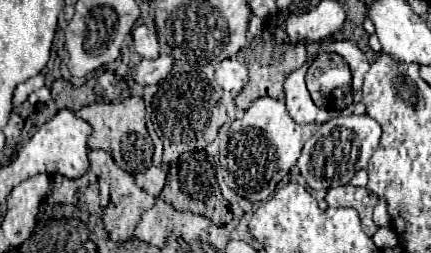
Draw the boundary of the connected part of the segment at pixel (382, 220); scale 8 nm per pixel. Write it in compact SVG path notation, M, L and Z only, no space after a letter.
M379 201L375 205L373 210L373 220L378 227L384 227L391 225L392 221L387 211L387 203L385 201Z

